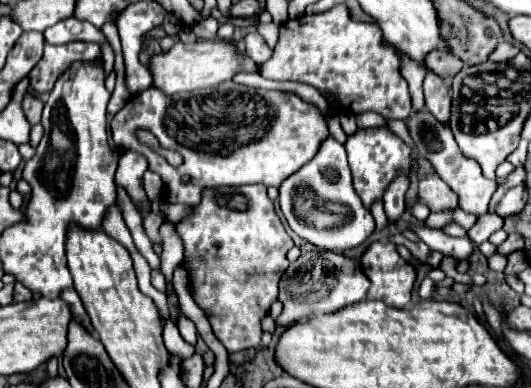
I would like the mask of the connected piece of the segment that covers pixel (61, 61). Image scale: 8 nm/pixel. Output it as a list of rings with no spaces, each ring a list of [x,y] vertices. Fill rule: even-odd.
[[[66,43],[66,45],[46,45],[44,57],[40,63],[30,71],[30,87],[36,93],[48,93],[52,91],[54,83],[58,77],[70,67],[74,61],[100,61],[102,59],[102,49],[96,43]]]

